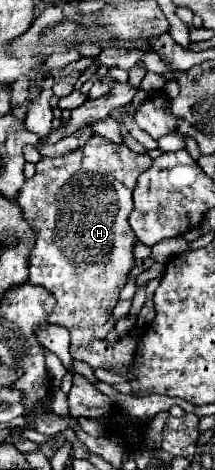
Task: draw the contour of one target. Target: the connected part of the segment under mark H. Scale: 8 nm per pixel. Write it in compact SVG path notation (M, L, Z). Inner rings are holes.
M92 134L90 140L64 156L42 158L36 164L36 176L26 180L20 194L18 206L26 222L32 226L36 244L30 250L30 284L44 286L56 298L56 308L48 322L70 330L70 354L74 360L82 360L92 368L104 368L120 374L128 366L136 352L136 342L106 342L112 334L112 308L118 304L118 294L128 282L128 272L134 266L134 242L136 236L130 230L128 216L134 208L132 190L136 178L150 166L152 158L148 154L136 154L126 144L116 144L100 134Z

